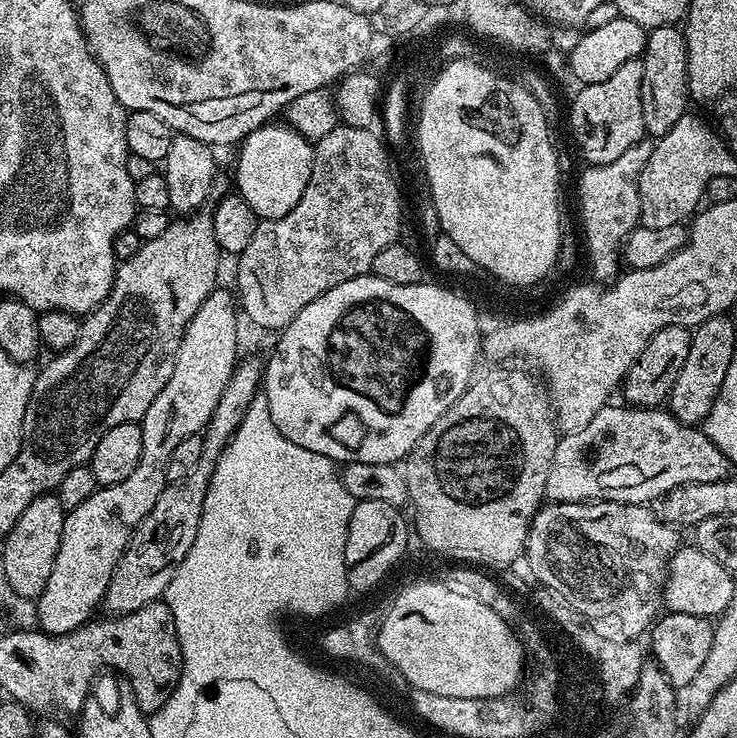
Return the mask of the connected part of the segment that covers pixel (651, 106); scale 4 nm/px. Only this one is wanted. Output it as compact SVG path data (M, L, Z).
M675 24L651 29L642 57L642 118L649 137L659 138L667 134L685 113L689 111L688 51L683 31Z

